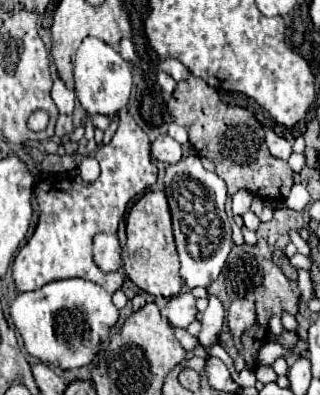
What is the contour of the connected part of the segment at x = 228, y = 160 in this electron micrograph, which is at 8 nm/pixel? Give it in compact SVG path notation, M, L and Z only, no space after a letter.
M190 76L176 84L174 94L167 102L167 111L174 122L188 130L190 142L198 156L206 156L216 164L216 174L224 178L227 187L226 213L233 218L231 211L232 196L236 190L246 188L260 198L284 200L292 188L292 168L286 160L274 158L264 140L264 128L254 118L252 112L240 106L226 106L214 88L210 88L202 78Z

